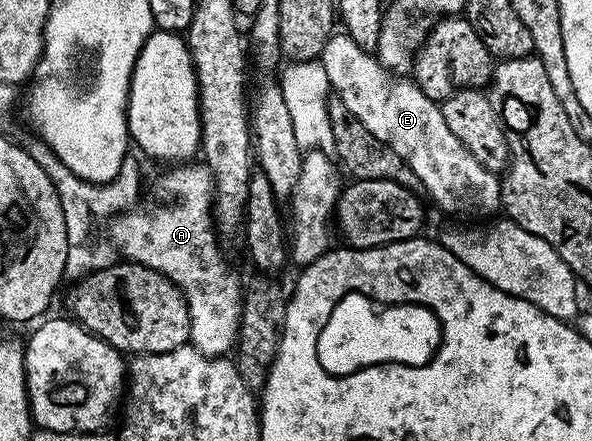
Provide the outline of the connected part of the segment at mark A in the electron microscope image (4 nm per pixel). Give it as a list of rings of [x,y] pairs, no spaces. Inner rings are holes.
[[[196,164],[171,169],[174,171],[160,182],[165,196],[176,198],[176,202],[117,214],[108,224],[108,237],[121,259],[162,272],[184,293],[190,312],[191,345],[204,354],[224,356],[235,347],[238,337],[242,282],[240,286],[220,251],[221,239],[212,217],[212,174],[203,164],[192,165]]]

